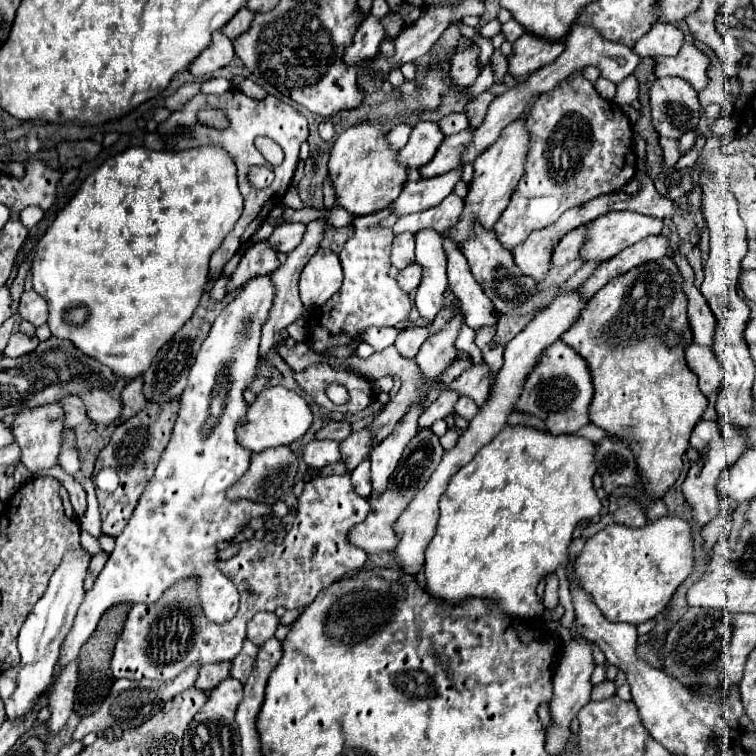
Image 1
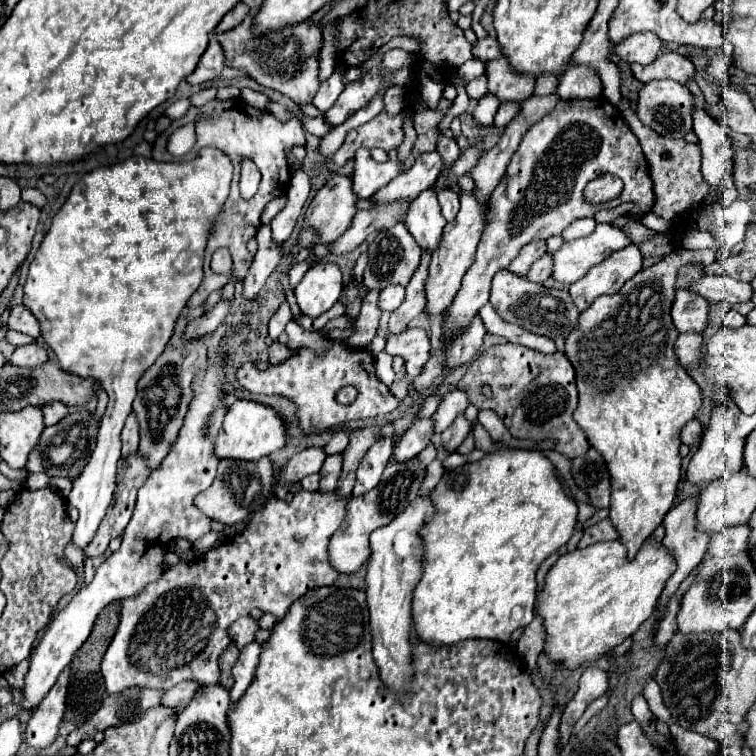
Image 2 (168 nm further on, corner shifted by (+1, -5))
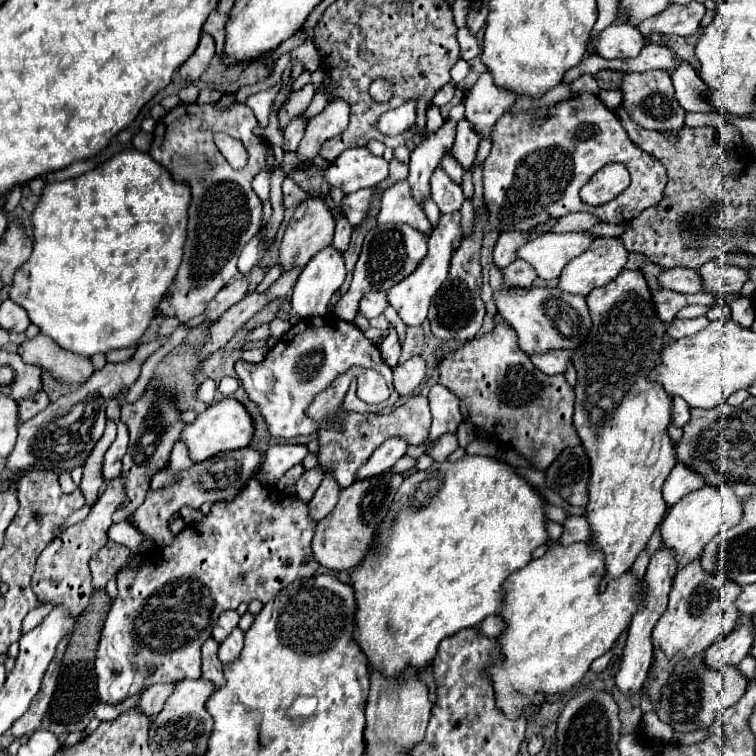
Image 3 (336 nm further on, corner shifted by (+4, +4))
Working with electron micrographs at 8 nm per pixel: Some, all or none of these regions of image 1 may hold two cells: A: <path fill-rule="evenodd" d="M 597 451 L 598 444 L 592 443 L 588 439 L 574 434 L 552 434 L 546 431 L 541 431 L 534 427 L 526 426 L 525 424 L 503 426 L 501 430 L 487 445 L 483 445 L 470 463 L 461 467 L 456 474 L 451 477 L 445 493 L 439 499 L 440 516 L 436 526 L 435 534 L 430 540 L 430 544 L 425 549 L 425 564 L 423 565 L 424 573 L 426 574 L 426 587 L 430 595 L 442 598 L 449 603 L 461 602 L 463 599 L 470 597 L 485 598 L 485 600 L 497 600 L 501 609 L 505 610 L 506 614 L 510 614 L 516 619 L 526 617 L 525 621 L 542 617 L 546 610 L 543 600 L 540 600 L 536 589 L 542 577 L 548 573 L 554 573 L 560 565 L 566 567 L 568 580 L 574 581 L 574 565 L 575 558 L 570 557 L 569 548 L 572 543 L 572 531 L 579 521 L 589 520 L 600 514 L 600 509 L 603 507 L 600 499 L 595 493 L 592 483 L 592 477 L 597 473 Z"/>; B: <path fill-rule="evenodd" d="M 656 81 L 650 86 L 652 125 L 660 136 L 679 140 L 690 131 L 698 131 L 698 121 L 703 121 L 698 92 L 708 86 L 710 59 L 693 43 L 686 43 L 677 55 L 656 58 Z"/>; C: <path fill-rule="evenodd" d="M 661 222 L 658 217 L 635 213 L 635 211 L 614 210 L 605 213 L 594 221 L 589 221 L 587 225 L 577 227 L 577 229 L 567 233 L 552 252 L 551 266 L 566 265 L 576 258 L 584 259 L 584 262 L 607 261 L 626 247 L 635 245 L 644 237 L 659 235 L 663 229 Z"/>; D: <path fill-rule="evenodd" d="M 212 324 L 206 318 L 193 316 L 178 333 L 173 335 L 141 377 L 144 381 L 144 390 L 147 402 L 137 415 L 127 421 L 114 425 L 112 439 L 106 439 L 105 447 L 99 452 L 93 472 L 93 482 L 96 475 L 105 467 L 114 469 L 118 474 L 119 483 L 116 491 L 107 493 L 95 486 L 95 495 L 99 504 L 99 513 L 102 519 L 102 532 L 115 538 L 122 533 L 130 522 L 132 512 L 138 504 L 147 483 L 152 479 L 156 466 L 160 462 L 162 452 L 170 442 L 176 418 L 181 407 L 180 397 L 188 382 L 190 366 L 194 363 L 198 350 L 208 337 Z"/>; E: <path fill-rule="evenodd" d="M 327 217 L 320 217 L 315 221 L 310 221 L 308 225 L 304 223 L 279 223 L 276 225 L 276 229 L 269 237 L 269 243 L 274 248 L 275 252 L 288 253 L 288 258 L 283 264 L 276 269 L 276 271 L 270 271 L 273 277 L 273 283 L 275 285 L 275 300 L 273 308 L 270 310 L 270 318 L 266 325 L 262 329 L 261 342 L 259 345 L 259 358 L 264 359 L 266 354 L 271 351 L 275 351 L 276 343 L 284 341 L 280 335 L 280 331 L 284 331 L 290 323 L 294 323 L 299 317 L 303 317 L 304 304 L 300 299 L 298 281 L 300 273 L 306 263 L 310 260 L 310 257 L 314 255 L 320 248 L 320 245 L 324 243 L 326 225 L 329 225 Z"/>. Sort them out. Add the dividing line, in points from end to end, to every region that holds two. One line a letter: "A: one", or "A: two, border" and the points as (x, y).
A: one
B: two, border (657, 78), (668, 75), (678, 76), (697, 92)
C: two, border (587, 225), (586, 239), (579, 250), (579, 257)
D: two, border (178, 398), (174, 397), (161, 402), (158, 400), (147, 401)
E: two, border (307, 225), (301, 240), (289, 254)

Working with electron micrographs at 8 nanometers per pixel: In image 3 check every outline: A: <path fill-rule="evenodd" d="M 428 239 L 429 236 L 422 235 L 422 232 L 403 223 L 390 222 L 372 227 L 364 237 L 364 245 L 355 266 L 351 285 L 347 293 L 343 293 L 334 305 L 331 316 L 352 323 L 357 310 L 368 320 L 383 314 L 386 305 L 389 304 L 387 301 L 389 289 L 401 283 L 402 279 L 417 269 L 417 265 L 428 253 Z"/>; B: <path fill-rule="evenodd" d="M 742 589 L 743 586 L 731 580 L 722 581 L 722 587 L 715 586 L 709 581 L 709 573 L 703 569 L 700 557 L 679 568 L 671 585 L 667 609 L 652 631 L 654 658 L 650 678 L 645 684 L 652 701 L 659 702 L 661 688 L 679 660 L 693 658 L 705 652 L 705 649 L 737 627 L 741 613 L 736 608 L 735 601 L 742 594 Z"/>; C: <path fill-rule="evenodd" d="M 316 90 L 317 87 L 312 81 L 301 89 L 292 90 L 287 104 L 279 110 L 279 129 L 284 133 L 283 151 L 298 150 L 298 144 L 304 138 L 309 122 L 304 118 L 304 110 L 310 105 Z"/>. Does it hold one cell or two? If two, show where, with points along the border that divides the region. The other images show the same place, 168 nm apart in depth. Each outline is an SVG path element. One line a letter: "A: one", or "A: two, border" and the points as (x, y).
A: two, border (388, 290), (368, 292), (358, 302), (359, 309)
B: one
C: two, border (303, 112), (300, 111), (296, 114), (285, 125), (283, 130)

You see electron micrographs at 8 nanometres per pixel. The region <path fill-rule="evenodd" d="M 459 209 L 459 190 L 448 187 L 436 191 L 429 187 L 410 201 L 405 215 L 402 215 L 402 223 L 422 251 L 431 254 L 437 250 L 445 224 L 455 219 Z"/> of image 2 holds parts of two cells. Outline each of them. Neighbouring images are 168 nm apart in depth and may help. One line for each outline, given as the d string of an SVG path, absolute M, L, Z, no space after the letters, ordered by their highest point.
M429 187L412 199L405 215L402 215L402 223L423 252L431 254L437 250L447 220L441 214L436 190Z
M450 187L436 191L438 202L441 208L441 214L447 222L451 222L457 216L460 209L459 190L453 190Z

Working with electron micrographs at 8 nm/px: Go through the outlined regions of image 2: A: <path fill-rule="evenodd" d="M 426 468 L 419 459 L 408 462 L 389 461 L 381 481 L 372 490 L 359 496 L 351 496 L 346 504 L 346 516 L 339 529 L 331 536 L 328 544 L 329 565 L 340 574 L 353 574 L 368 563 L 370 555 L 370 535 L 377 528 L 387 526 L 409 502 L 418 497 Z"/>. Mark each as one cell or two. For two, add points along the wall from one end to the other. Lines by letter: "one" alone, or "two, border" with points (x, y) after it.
A: one

